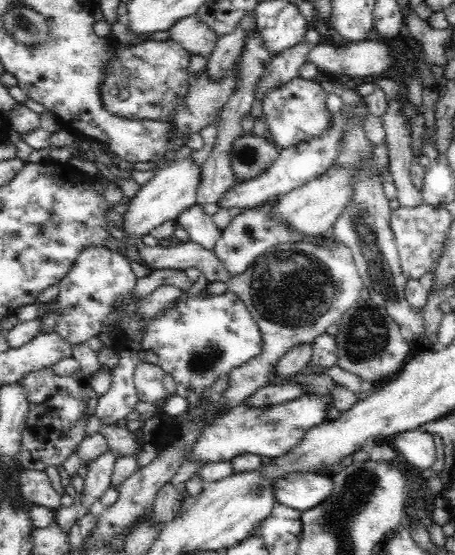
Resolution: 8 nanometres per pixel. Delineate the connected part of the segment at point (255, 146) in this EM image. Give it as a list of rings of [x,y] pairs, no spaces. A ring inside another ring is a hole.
[[[241,131],[230,152],[230,165],[238,180],[251,179],[266,171],[278,157],[278,149],[264,137]]]

